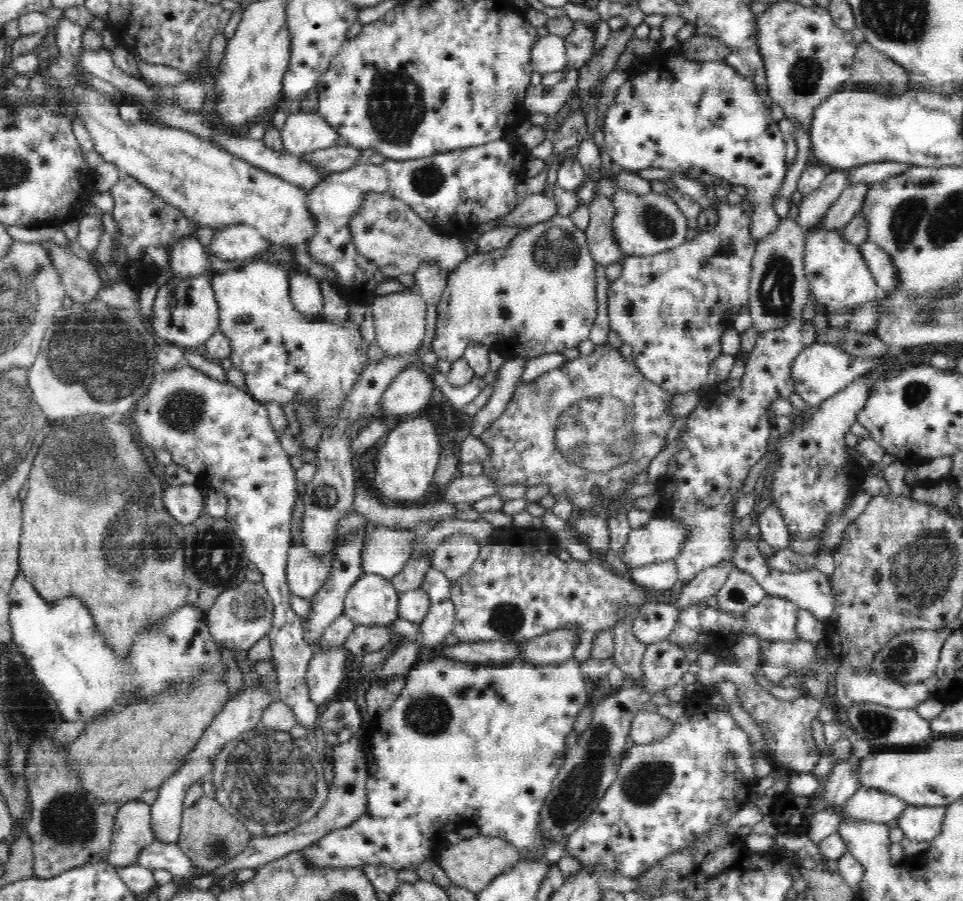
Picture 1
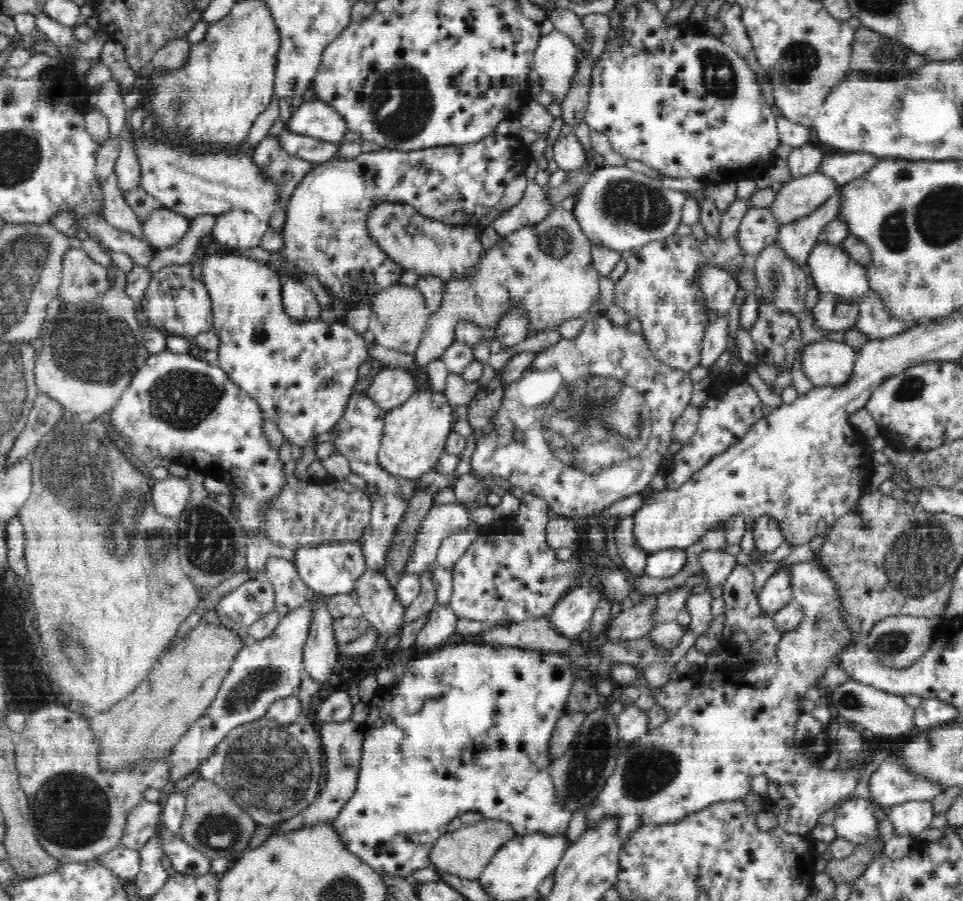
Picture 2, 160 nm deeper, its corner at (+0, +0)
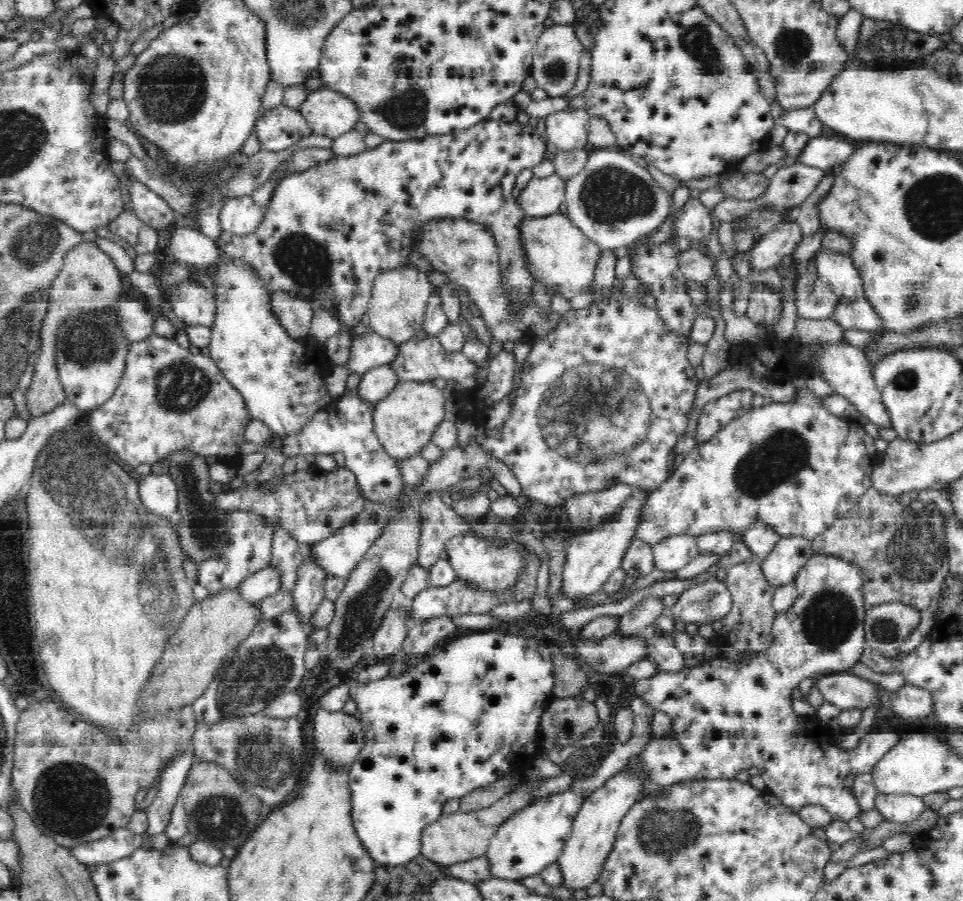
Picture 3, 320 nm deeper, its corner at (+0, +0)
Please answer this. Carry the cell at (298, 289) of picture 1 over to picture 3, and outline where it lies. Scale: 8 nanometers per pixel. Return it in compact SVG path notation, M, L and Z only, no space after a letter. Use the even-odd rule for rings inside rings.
M284 290L274 291L271 296L272 311L276 319L287 328L287 333L298 337L308 334L315 314L313 304Z

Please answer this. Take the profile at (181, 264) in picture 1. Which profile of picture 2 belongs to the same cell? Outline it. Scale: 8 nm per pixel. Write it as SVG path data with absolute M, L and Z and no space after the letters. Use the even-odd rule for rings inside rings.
M162 206L143 226L145 239L157 250L176 244L190 226L190 220L174 210Z

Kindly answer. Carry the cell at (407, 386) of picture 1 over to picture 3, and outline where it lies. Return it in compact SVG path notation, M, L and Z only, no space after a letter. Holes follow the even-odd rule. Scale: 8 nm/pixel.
M378 366L363 372L356 394L364 402L377 403L388 396L399 383L396 370L390 366Z

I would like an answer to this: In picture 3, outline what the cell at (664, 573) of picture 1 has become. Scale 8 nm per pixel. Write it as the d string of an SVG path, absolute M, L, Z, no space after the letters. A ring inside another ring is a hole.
M674 536L652 545L656 569L667 574L684 568L699 554L695 537Z

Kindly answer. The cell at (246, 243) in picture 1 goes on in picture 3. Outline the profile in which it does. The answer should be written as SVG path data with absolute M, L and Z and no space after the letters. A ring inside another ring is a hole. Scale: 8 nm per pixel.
M240 196L227 200L220 210L220 228L232 236L247 236L259 228L263 219L264 207L251 196Z

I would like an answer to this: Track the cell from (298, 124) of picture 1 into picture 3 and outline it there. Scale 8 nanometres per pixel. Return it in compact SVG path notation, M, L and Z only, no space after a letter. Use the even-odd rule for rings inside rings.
M332 90L309 92L299 112L314 133L333 139L357 126L357 110L353 102Z

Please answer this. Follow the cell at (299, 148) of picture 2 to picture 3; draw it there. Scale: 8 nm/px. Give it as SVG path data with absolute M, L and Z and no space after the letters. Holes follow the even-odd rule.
M281 103L257 118L254 130L262 150L278 152L292 146L303 136L314 133L296 111Z

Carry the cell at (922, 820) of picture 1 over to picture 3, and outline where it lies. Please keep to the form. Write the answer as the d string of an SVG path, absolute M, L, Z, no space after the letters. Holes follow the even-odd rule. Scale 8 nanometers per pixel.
M879 794L875 809L884 815L885 821L897 825L912 825L927 812L922 797L914 794Z

